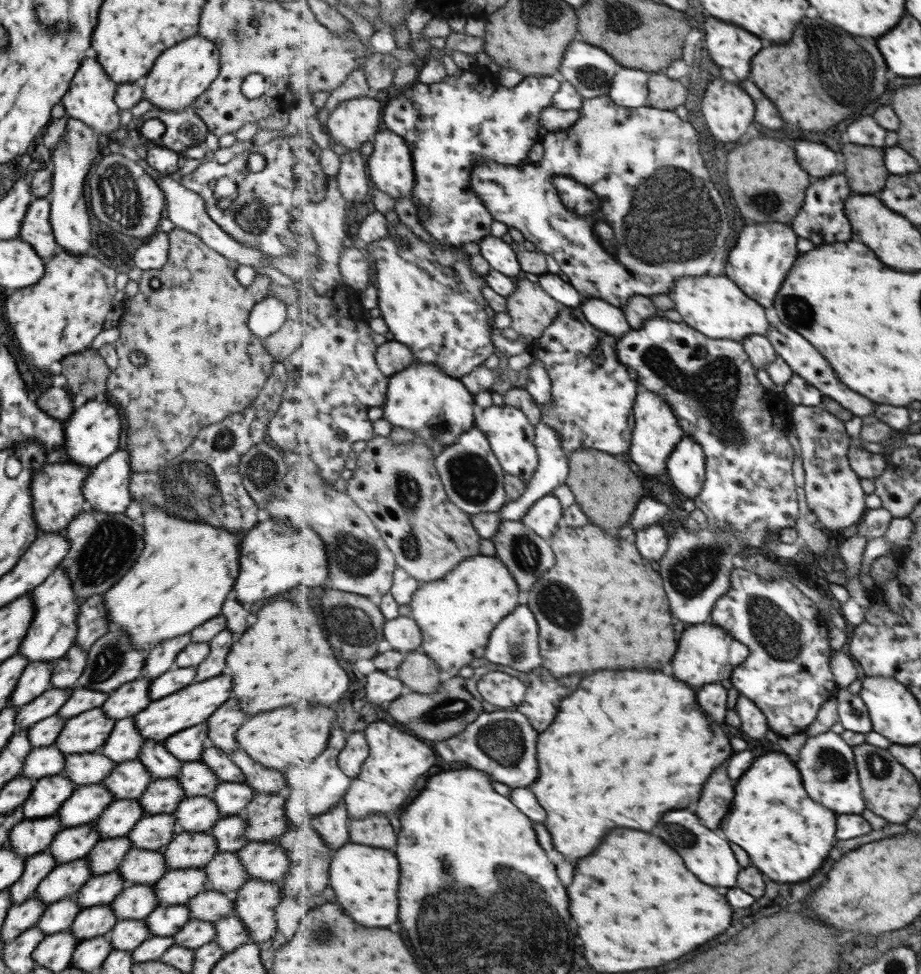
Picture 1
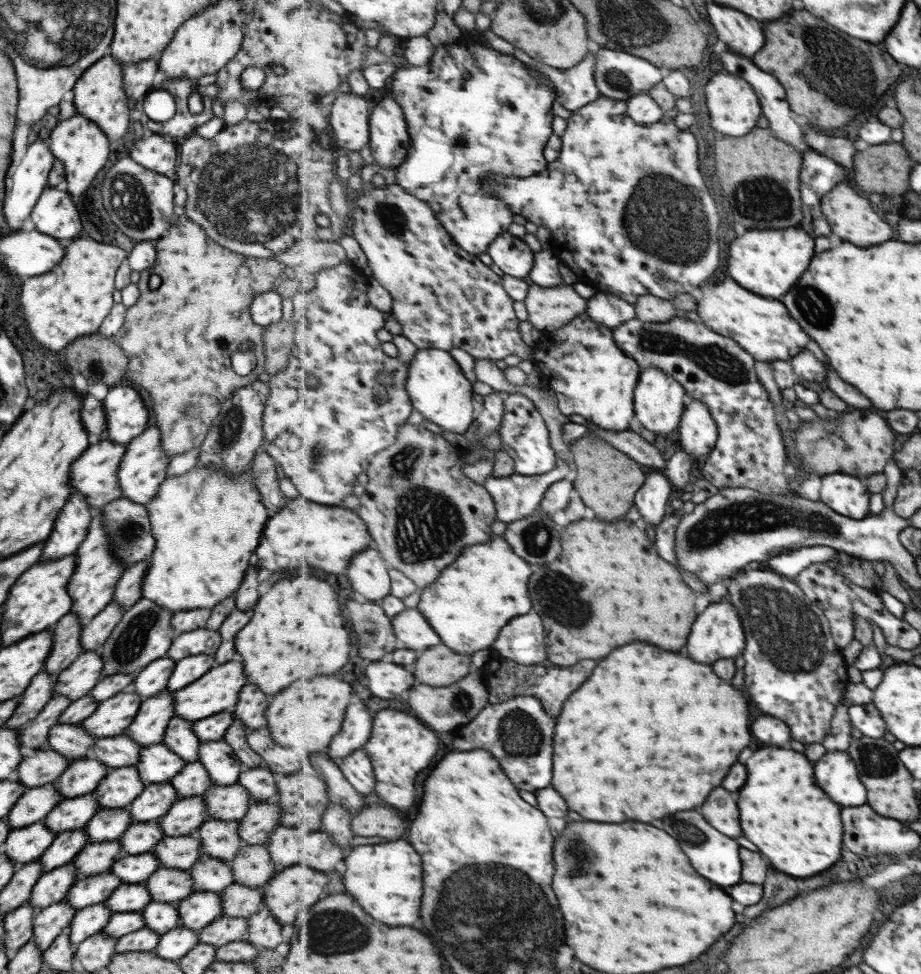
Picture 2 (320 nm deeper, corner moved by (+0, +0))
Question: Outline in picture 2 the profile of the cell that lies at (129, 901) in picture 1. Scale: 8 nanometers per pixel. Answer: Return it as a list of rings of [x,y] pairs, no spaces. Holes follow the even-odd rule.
[[[159,866],[144,884],[151,895],[151,902],[177,904],[194,891],[189,870],[182,871],[171,867]]]

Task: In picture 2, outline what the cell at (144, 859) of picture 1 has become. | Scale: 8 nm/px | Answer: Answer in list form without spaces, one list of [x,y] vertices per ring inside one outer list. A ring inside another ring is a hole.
[[[185,835],[164,836],[151,850],[161,867],[187,871],[201,855],[199,837]]]

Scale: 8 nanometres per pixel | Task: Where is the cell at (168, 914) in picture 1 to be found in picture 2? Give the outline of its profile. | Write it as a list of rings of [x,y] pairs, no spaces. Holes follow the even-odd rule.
[[[193,891],[175,907],[181,926],[196,932],[223,915],[220,893],[209,891]]]

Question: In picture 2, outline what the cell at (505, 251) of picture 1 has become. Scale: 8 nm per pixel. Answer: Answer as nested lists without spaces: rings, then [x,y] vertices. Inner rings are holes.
[[[508,231],[491,243],[487,253],[503,273],[519,279],[530,276],[535,264],[536,252],[522,238],[513,236]]]

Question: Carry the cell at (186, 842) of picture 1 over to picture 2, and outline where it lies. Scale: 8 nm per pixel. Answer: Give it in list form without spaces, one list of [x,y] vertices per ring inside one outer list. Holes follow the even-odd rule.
[[[207,819],[195,830],[199,837],[200,852],[211,858],[230,861],[243,842],[238,837],[238,821]]]

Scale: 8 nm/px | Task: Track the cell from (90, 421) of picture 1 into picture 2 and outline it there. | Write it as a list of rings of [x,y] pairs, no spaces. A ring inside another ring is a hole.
[[[115,384],[109,388],[101,402],[106,418],[105,433],[108,441],[126,445],[149,426],[143,401],[130,385]]]

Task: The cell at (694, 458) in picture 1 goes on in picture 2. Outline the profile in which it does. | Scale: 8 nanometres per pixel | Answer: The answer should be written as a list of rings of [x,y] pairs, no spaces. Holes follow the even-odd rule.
[[[697,399],[688,400],[678,433],[680,435],[681,449],[694,454],[696,458],[703,456],[703,454],[710,454],[718,442],[719,427],[711,414],[708,404]]]

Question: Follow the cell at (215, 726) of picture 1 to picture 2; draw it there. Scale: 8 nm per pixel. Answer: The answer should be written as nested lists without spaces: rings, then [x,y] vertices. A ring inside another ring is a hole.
[[[245,684],[231,709],[231,714],[233,718],[239,719],[249,732],[266,726],[265,716],[263,716],[266,708],[265,694],[259,692],[253,684]]]

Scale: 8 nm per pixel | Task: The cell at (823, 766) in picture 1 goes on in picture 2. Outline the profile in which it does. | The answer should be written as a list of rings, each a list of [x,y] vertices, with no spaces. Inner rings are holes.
[[[828,751],[817,764],[819,786],[833,796],[837,804],[843,806],[863,806],[867,802],[867,788],[861,782],[862,775],[857,770],[855,760],[848,751]]]

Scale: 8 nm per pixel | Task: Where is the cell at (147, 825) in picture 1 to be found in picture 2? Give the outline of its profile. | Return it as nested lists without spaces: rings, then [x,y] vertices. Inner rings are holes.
[[[202,795],[177,798],[157,821],[164,836],[191,835],[208,819]]]

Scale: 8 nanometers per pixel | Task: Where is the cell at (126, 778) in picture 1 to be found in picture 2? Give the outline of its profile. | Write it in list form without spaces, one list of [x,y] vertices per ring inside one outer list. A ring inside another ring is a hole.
[[[163,743],[140,747],[134,768],[145,785],[165,782],[173,778],[186,764]]]

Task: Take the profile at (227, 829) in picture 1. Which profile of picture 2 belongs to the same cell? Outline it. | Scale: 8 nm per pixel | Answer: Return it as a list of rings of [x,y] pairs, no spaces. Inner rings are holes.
[[[273,800],[252,802],[238,821],[238,837],[247,845],[265,845],[271,831],[278,826],[280,806]]]

